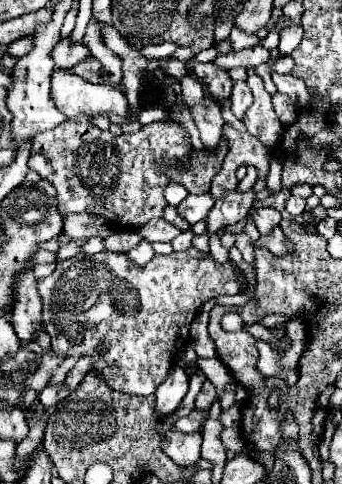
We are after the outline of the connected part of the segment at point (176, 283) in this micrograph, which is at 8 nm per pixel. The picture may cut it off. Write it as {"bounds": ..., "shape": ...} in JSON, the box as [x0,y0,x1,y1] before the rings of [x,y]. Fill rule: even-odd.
{"bounds":[38,246,246,396],"shape":[[[190,246],[184,252],[172,254],[154,254],[154,258],[146,266],[134,264],[122,252],[100,252],[94,256],[74,256],[66,262],[58,264],[56,270],[38,282],[38,292],[42,296],[42,320],[52,338],[52,350],[56,356],[76,356],[82,358],[86,354],[94,354],[98,350],[102,358],[94,366],[94,370],[102,372],[106,382],[120,392],[148,396],[154,394],[156,388],[165,379],[173,359],[180,348],[188,342],[190,322],[196,316],[198,308],[220,294],[240,294],[242,280],[246,286],[244,270],[234,262],[226,260],[218,264],[210,254],[204,254]],[[98,342],[106,346],[98,348]]]}

